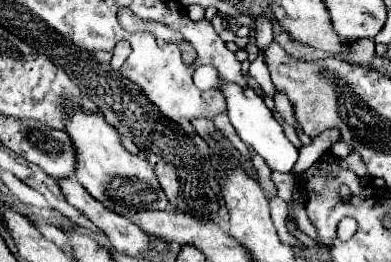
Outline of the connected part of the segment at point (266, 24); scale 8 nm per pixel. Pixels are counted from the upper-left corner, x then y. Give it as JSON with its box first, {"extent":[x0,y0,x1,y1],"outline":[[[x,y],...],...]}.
{"extent":[254,16,272,48],"outline":[[[258,16],[256,18],[256,36],[254,36],[254,40],[256,40],[256,44],[258,44],[258,48],[264,48],[266,44],[270,44],[272,42],[272,22],[270,22],[270,18],[268,16]]]}

